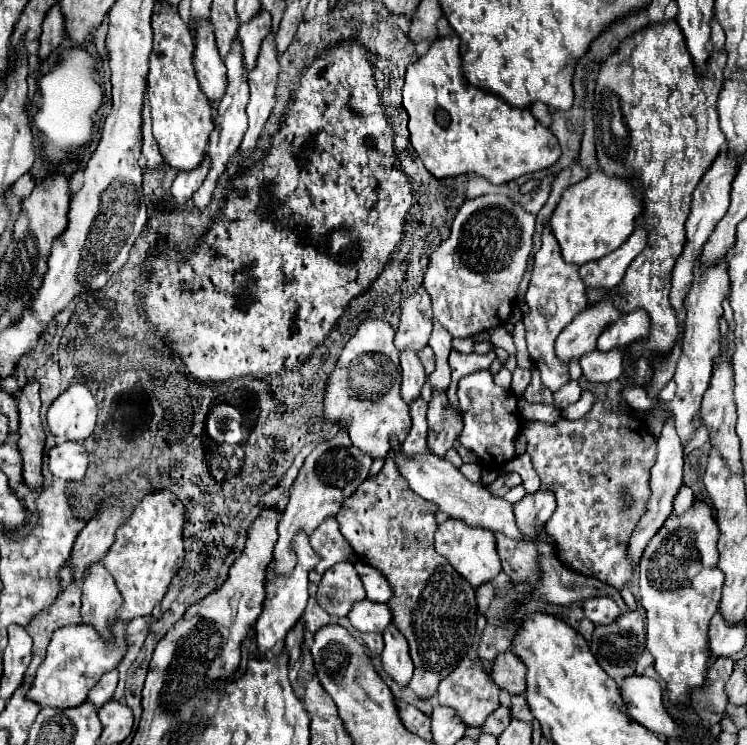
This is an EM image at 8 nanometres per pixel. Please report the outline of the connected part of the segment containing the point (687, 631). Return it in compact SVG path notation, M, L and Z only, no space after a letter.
M694 502L690 512L686 512L680 518L670 518L656 536L648 542L640 564L640 602L646 608L646 636L648 636L648 652L654 656L654 668L660 674L660 678L666 682L668 698L672 704L684 708L688 704L680 702L680 698L690 698L690 694L696 688L702 688L706 684L708 674L708 662L710 662L710 640L708 640L708 626L718 610L724 574L718 570L718 524L712 518L710 506L704 502Z

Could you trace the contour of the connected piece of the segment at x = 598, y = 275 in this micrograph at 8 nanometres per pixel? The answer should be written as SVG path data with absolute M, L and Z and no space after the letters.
M638 224L636 230L632 232L632 236L614 252L586 262L580 266L580 274L586 282L588 288L596 288L596 286L606 286L608 290L618 286L624 278L626 268L630 266L630 262L646 248L646 226Z

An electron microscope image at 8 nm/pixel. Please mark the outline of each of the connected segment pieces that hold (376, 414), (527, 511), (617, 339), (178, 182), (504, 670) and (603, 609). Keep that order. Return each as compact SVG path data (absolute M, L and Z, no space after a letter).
M364 320L348 340L334 372L328 376L324 394L324 418L348 432L352 444L376 458L386 458L392 450L392 436L410 432L408 404L400 396L400 352L394 346L394 330L382 320Z
M538 490L534 494L526 494L520 502L514 504L514 514L520 530L534 530L538 522L542 526L550 520L552 512L556 508L556 498L552 490Z
M638 308L628 316L622 316L618 322L610 324L598 338L598 350L606 352L612 348L624 350L634 342L642 342L650 336L650 316L646 310Z
M206 158L206 162L202 162L202 166L198 170L192 170L190 174L178 172L178 176L174 178L172 188L170 188L170 192L178 204L184 204L186 200L190 200L194 190L198 190L202 186L202 182L208 174L208 166L210 166L210 160Z
M510 650L498 654L490 676L502 690L508 690L510 694L524 694L526 690L526 666Z
M594 596L594 598L582 600L582 610L584 610L586 618L592 620L594 624L614 622L614 618L618 618L618 614L620 614L618 604L608 596Z

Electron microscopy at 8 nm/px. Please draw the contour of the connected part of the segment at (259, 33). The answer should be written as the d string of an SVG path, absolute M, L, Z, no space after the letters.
M262 10L250 22L242 24L238 30L238 38L242 42L242 56L244 56L244 74L248 74L256 66L256 58L260 52L262 40L270 32L270 14Z

